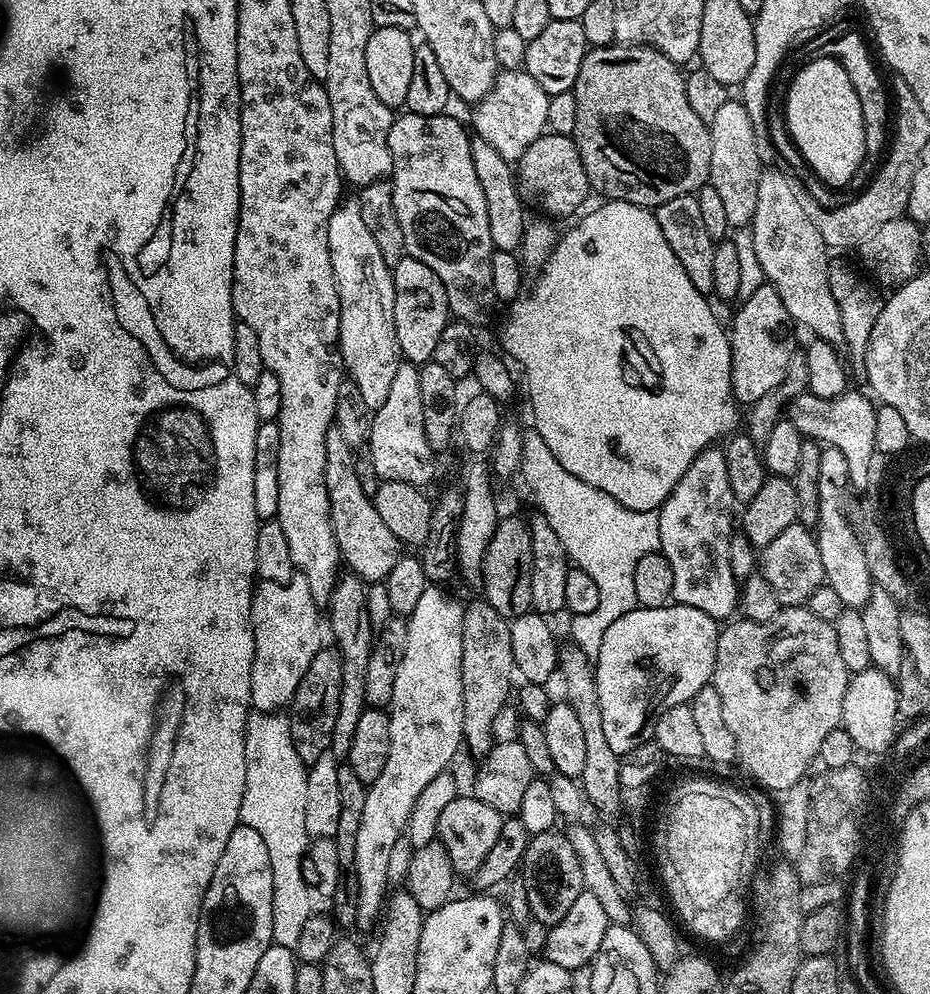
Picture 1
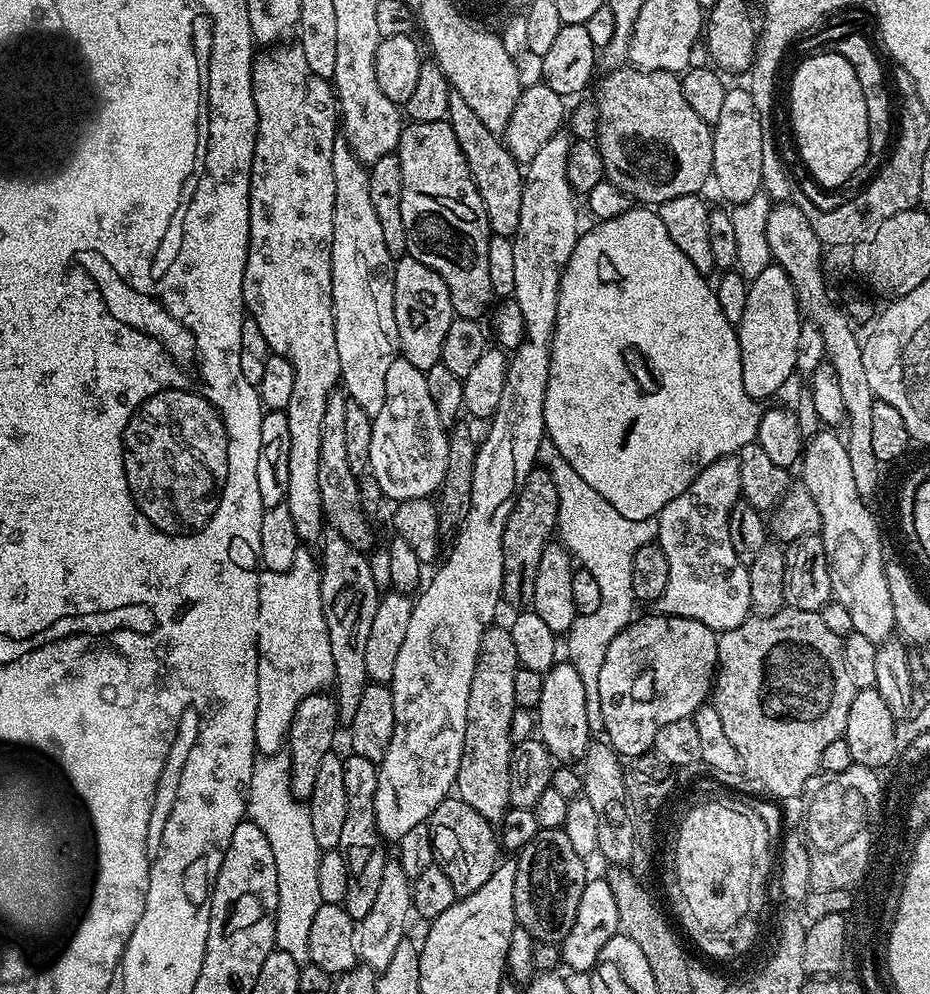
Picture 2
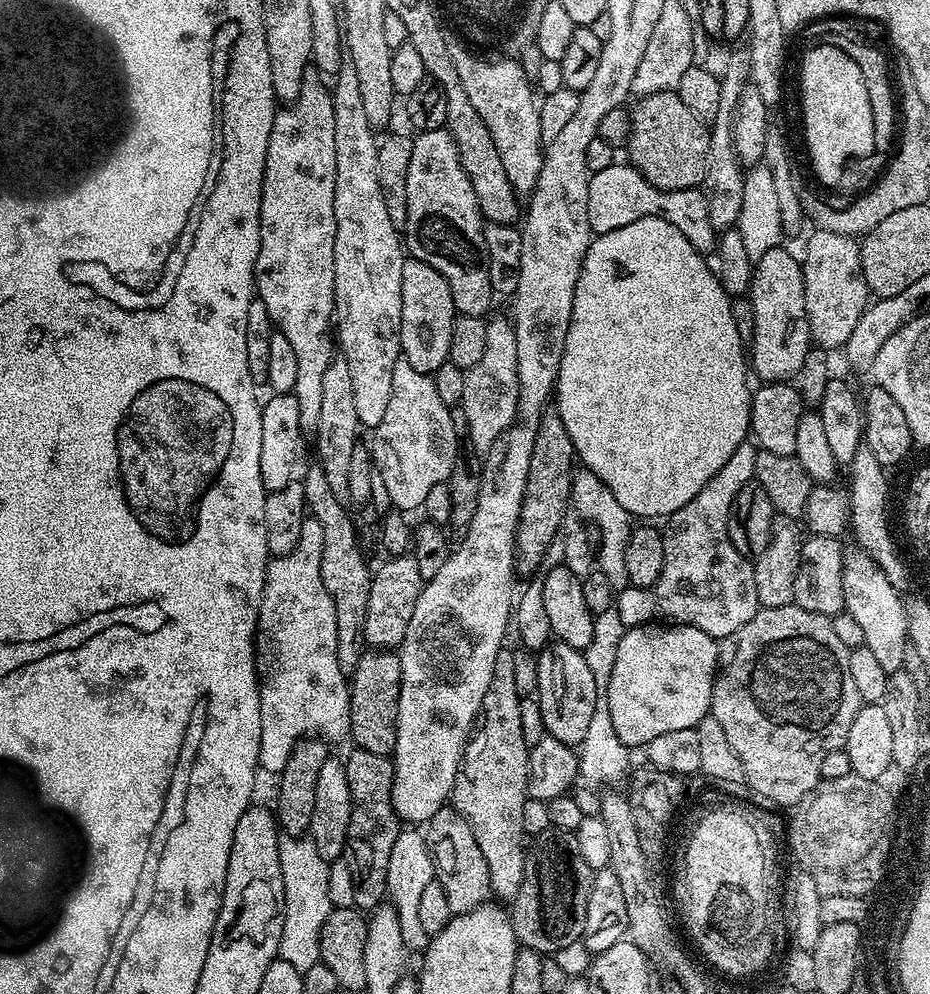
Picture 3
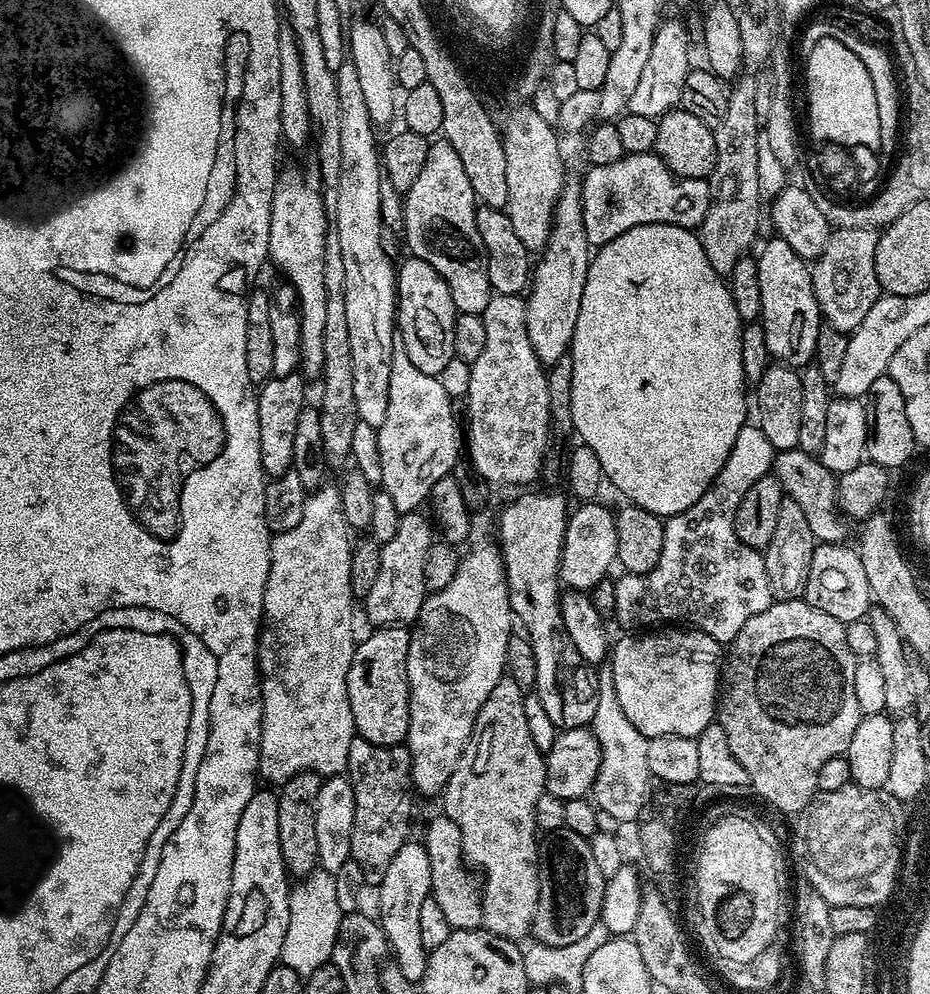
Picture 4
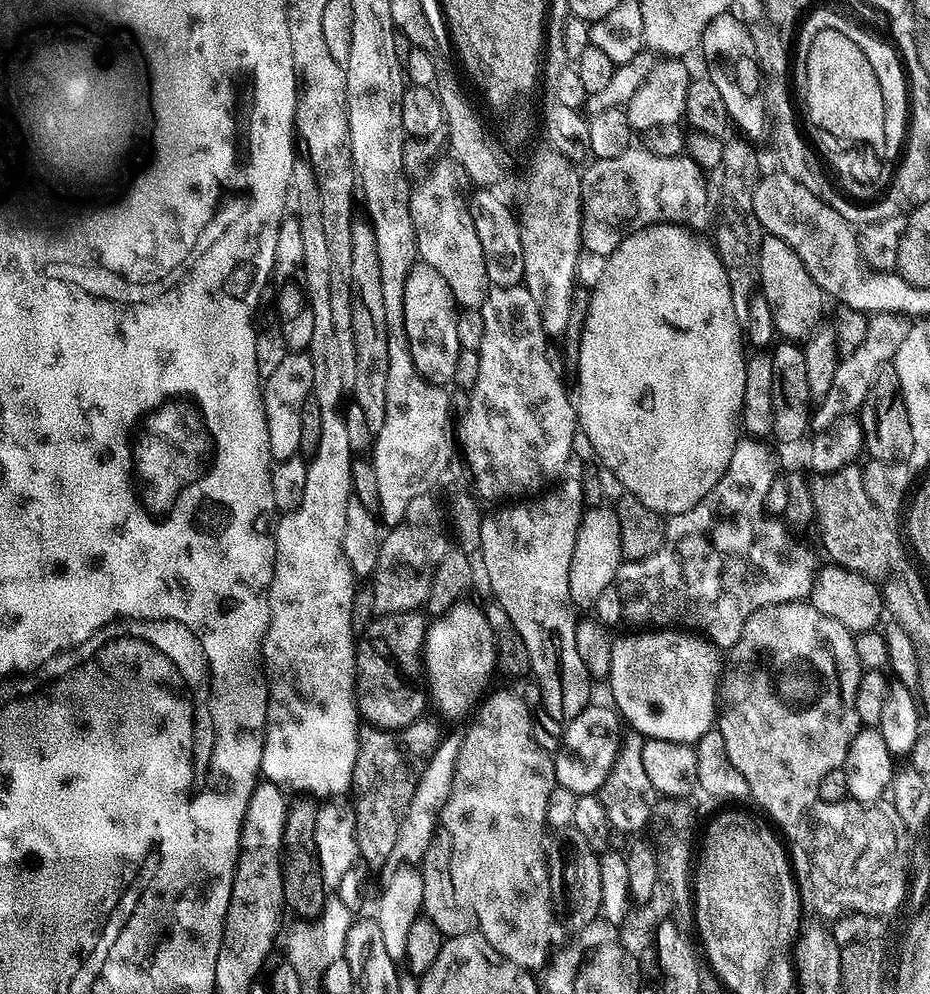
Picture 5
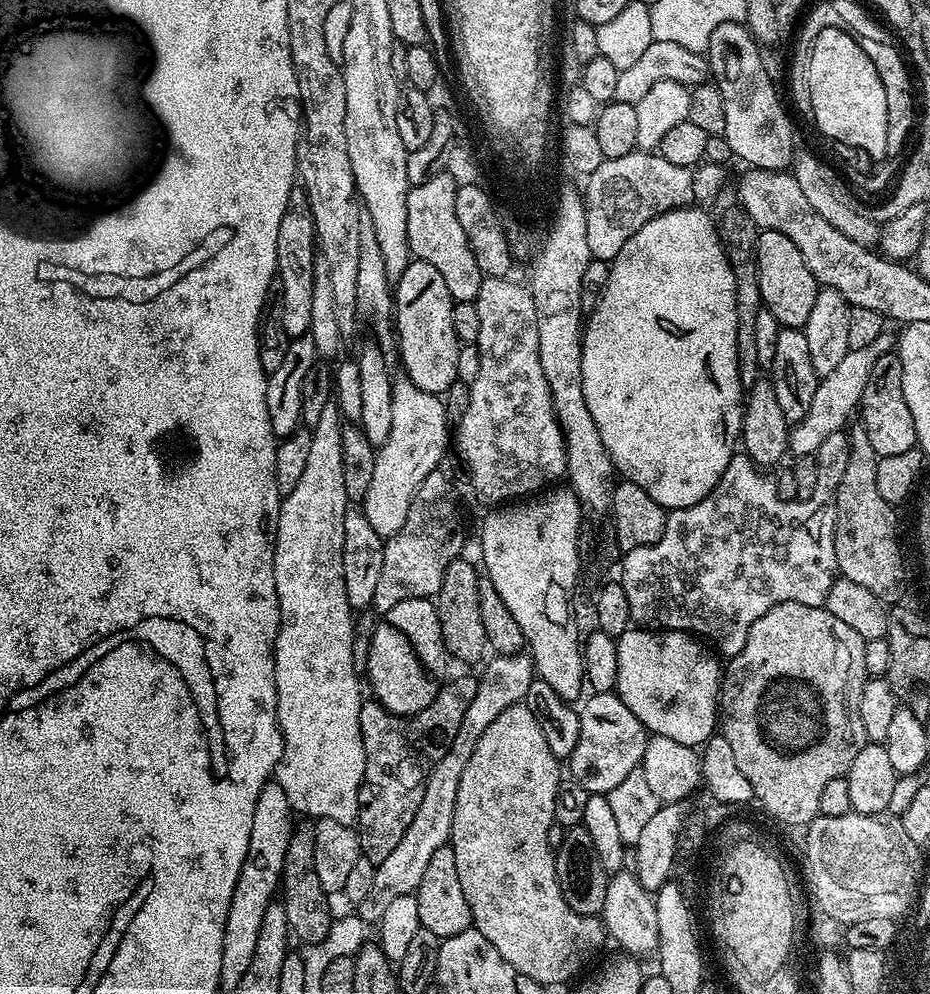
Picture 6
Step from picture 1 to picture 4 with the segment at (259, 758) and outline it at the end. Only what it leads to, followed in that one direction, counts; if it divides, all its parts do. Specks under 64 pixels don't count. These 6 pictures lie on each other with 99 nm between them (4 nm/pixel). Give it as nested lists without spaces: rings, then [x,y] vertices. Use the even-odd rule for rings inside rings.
[[[315,870],[309,876],[297,879],[288,893],[290,902],[290,926],[286,926],[286,938],[282,941],[279,963],[294,970],[301,978],[314,974],[318,966],[332,959],[334,942],[338,938],[341,911],[338,893],[334,890],[335,875]]]

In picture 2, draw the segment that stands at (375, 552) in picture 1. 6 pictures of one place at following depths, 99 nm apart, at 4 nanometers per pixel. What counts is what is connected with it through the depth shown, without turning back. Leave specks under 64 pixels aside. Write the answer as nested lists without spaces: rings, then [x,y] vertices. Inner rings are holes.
[[[343,391],[331,392],[326,402],[326,415],[322,418],[322,450],[318,458],[318,490],[322,494],[322,510],[328,528],[338,530],[346,542],[364,550],[369,547],[372,532],[368,529],[370,520],[364,516],[358,498],[357,477],[346,466],[346,406],[349,401]],[[368,544],[368,545],[367,545]]]

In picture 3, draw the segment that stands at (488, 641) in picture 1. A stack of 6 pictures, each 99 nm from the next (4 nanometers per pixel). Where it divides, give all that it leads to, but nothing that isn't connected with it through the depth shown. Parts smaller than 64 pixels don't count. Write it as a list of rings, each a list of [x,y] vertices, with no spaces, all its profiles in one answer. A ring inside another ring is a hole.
[[[501,650],[494,662],[494,678],[490,678],[490,690],[486,690],[486,698],[482,698],[482,706],[476,714],[472,734],[469,736],[467,744],[464,745],[464,759],[460,761],[460,769],[450,797],[451,807],[457,808],[466,818],[466,822],[470,822],[470,830],[474,830],[474,838],[478,838],[482,858],[486,858],[486,866],[490,870],[492,892],[500,895],[499,899],[505,900],[504,902],[511,901],[518,894],[518,886],[522,886],[526,855],[526,833],[522,806],[529,799],[528,750],[530,745],[526,742],[526,738],[522,738],[521,699],[522,697],[518,694],[518,686],[514,686],[512,652]]]

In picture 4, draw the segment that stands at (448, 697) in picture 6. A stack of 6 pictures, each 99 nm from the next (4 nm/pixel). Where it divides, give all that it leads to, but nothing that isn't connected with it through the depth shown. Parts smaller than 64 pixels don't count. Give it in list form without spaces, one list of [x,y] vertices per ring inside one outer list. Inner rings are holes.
[[[353,736],[350,742],[350,758],[346,775],[354,790],[354,830],[350,834],[351,859],[362,866],[364,883],[378,886],[382,878],[386,878],[386,869],[402,846],[409,843],[408,827],[412,824],[412,755],[404,744],[394,746],[374,746],[374,742],[366,742],[361,736]]]

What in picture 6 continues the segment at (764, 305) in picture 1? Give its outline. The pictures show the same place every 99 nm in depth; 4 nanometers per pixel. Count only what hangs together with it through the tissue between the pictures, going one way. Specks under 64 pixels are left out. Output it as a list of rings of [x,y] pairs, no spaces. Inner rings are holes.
[[[763,230],[756,237],[756,267],[763,307],[768,308],[783,327],[803,329],[821,286],[807,269],[798,246],[790,238],[786,238],[785,234],[776,230]]]

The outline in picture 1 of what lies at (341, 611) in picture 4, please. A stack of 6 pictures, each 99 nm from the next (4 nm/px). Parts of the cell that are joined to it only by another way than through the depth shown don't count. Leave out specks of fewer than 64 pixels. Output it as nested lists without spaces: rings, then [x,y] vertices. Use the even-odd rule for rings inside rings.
[[[293,574],[290,582],[260,580],[253,587],[250,622],[254,630],[251,707],[257,713],[272,714],[292,703],[298,682],[302,682],[302,674],[306,674],[310,662],[314,662],[314,654],[320,652],[322,612],[314,594],[310,594],[310,582],[306,582],[304,576]]]

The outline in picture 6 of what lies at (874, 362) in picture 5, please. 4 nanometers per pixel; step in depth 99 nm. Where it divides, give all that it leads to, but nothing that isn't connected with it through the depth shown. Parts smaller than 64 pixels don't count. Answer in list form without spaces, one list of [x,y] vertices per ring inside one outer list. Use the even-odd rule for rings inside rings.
[[[885,330],[881,336],[874,339],[870,346],[862,349],[849,350],[846,358],[831,374],[820,377],[820,385],[814,390],[814,402],[810,402],[810,410],[806,418],[799,424],[791,425],[788,434],[788,451],[793,457],[815,456],[816,451],[830,434],[841,431],[848,419],[853,419],[854,413],[860,407],[860,399],[866,390],[866,382],[874,362],[882,358],[882,354],[893,351],[894,336]]]

